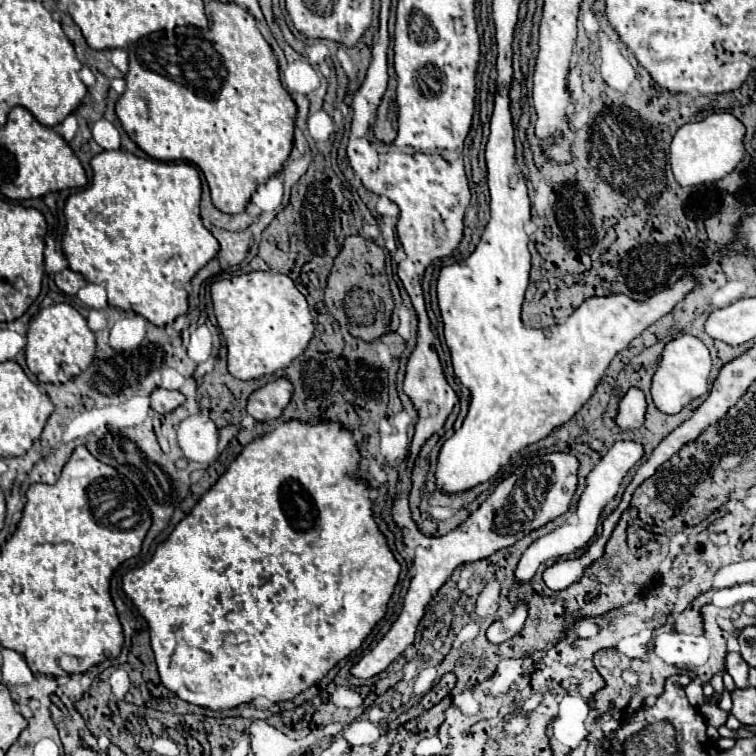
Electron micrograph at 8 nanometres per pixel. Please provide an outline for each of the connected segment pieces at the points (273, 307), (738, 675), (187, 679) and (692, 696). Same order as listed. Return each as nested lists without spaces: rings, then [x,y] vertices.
[[[249,272],[211,286],[211,302],[227,344],[227,368],[237,380],[255,380],[285,370],[313,338],[313,316],[295,282],[277,272]]]
[[[729,652],[729,654],[727,654],[725,670],[727,670],[727,674],[735,680],[735,686],[737,686],[737,688],[747,688],[749,666],[747,666],[747,662],[741,658],[739,652]]]
[[[299,420],[285,422],[265,438],[251,442],[231,462],[229,470],[197,502],[191,514],[187,514],[187,518],[183,518],[177,524],[177,528],[171,532],[171,536],[157,546],[149,564],[141,568],[133,568],[123,576],[125,596],[135,604],[139,614],[149,624],[155,664],[161,682],[167,690],[171,690],[175,696],[179,696],[189,704],[215,710],[215,712],[225,712],[241,704],[251,704],[259,696],[271,702],[287,702],[293,700],[303,690],[311,688],[339,660],[347,658],[353,650],[357,650],[363,644],[363,640],[369,636],[373,626],[385,616],[387,602],[395,590],[401,568],[385,542],[385,536],[379,532],[373,520],[369,488],[357,482],[355,478],[357,464],[359,464],[359,450],[353,442],[353,436],[347,430],[343,430],[339,424],[313,426]]]
[[[695,678],[687,688],[685,688],[685,692],[687,692],[687,698],[689,698],[689,702],[695,706],[695,708],[701,708],[703,706],[703,688],[701,688],[701,682]]]

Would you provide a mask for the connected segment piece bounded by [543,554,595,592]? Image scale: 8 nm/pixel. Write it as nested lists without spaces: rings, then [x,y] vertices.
[[[585,554],[583,558],[577,558],[577,560],[559,560],[557,564],[549,566],[543,572],[543,580],[555,592],[565,590],[567,586],[579,582],[579,578],[583,576],[583,570],[591,562],[595,562],[595,556],[591,556],[591,554]]]

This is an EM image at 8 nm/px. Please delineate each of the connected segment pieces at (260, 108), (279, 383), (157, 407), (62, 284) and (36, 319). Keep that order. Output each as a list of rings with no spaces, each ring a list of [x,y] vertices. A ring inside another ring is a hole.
[[[207,2],[207,30],[177,26],[173,32],[143,36],[131,46],[127,90],[121,94],[115,112],[129,138],[151,158],[161,162],[187,160],[201,168],[211,188],[215,208],[227,214],[243,212],[255,188],[281,172],[293,146],[295,102],[279,80],[275,54],[257,28],[247,8],[237,4]]]
[[[287,378],[273,380],[249,396],[247,414],[253,416],[257,422],[269,424],[283,414],[285,406],[291,400],[291,394],[293,394],[293,386]]]
[[[157,388],[151,394],[151,408],[159,414],[167,414],[171,410],[175,410],[177,406],[181,406],[185,402],[185,396],[179,390],[165,390],[165,388]]]
[[[65,268],[63,272],[55,274],[55,284],[57,284],[57,288],[63,290],[65,294],[75,296],[75,294],[79,292],[79,288],[83,288],[87,282],[85,282],[85,278],[83,278],[81,274],[77,274],[77,272]]]
[[[53,304],[31,318],[27,330],[27,366],[39,382],[71,380],[87,370],[95,356],[95,334],[71,304]]]

